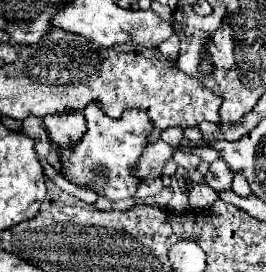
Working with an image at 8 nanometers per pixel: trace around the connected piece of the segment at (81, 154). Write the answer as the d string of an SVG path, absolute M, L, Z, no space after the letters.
M89 104L89 108L85 108L83 114L89 130L85 132L81 144L73 148L73 154L69 158L61 156L65 178L81 188L97 190L109 200L133 198L139 180L133 180L133 176L129 176L129 168L137 164L137 156L141 156L141 152L147 146L147 134L153 130L149 118L141 110L129 110L123 112L121 120L113 120L105 116L101 108L97 108L97 104Z

